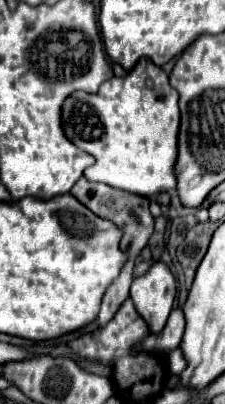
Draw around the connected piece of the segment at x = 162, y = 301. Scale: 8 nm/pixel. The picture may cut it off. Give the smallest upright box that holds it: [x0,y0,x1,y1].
[130,260,176,332]

